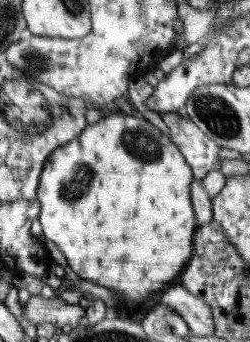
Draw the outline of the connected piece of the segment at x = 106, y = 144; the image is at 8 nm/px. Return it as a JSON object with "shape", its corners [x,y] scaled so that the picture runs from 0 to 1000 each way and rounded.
{"shape":[[[456,327],[408,339],[392,357],[352,363],[332,386],[276,412],[264,424],[224,436],[208,453],[192,456],[172,482],[160,535],[148,547],[148,585],[160,596],[152,646],[168,658],[172,687],[232,719],[272,775],[316,804],[320,819],[364,822],[408,839],[448,839],[472,863],[496,868],[504,886],[480,886],[488,901],[504,898],[520,912],[540,904],[536,886],[576,886],[592,880],[616,857],[640,857],[664,833],[716,825],[716,804],[736,792],[740,775],[772,737],[776,678],[792,667],[780,643],[780,623],[764,596],[764,541],[772,503],[760,482],[720,450],[712,427],[684,395],[656,392],[632,371],[616,368],[596,351],[556,336],[512,336],[488,327]]]}

